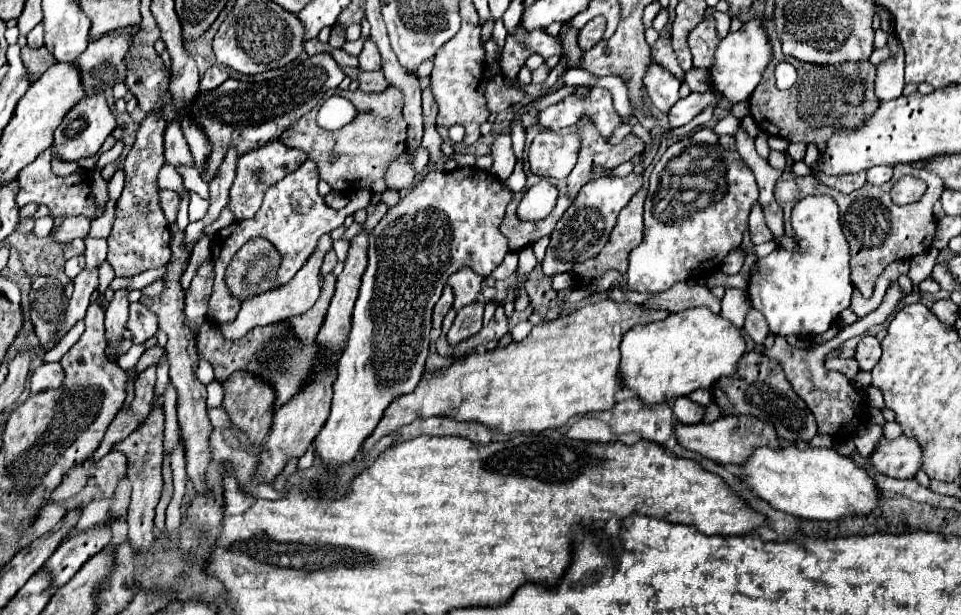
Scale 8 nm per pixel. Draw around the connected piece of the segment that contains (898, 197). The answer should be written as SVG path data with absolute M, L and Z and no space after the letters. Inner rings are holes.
M906 175L892 186L890 196L896 204L916 202L922 196L922 190L924 190L924 182L922 180L918 180L914 176Z

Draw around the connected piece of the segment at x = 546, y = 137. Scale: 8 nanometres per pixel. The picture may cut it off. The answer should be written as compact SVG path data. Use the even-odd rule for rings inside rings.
M540 132L530 146L528 164L530 164L532 174L546 176L546 178L566 178L570 170L574 168L576 158L578 158L578 134L562 136L556 132Z

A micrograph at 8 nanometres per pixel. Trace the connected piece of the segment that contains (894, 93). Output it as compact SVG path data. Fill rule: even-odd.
M890 34L888 48L892 56L876 68L876 96L880 100L894 100L904 88L904 50L894 34Z

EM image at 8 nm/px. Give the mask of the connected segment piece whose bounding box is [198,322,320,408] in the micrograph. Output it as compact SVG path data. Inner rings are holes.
M278 322L274 326L264 326L258 330L250 330L246 338L226 342L218 326L204 324L198 328L198 356L212 364L216 372L216 380L226 380L234 370L248 370L264 380L268 380L276 390L276 408L286 404L298 390L300 384L306 384L312 376L312 366L320 362L320 350L314 344L302 344L290 332L286 322Z

